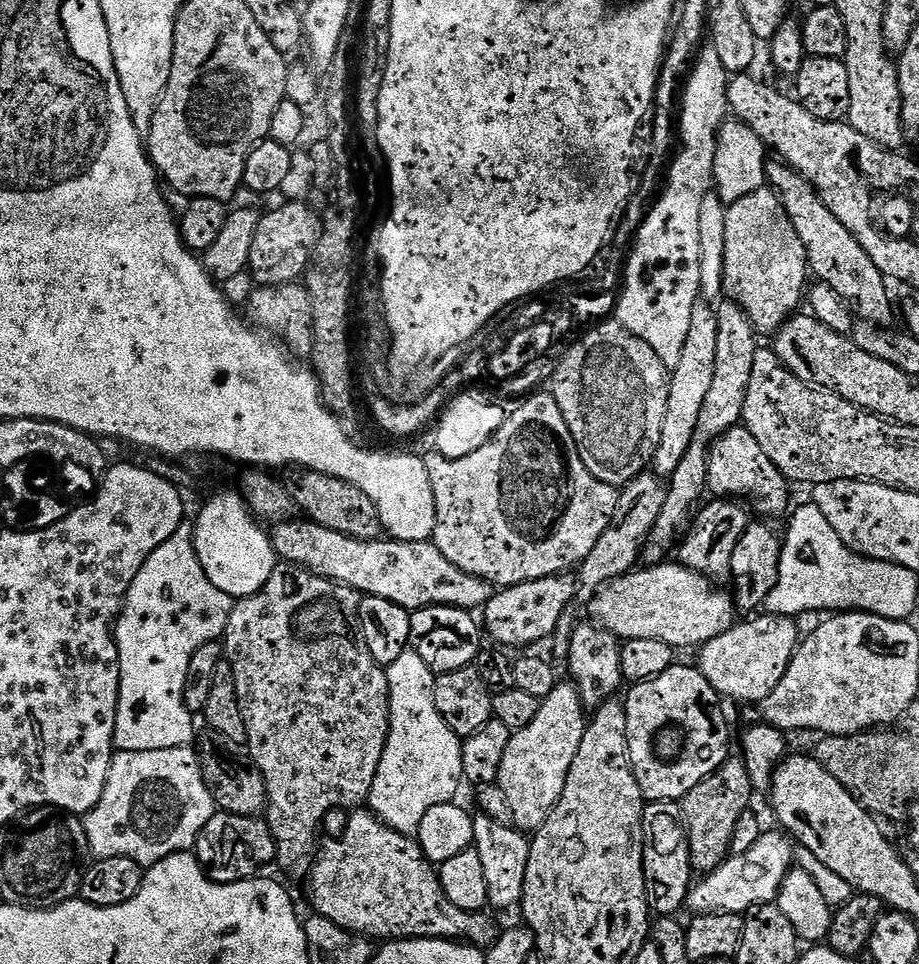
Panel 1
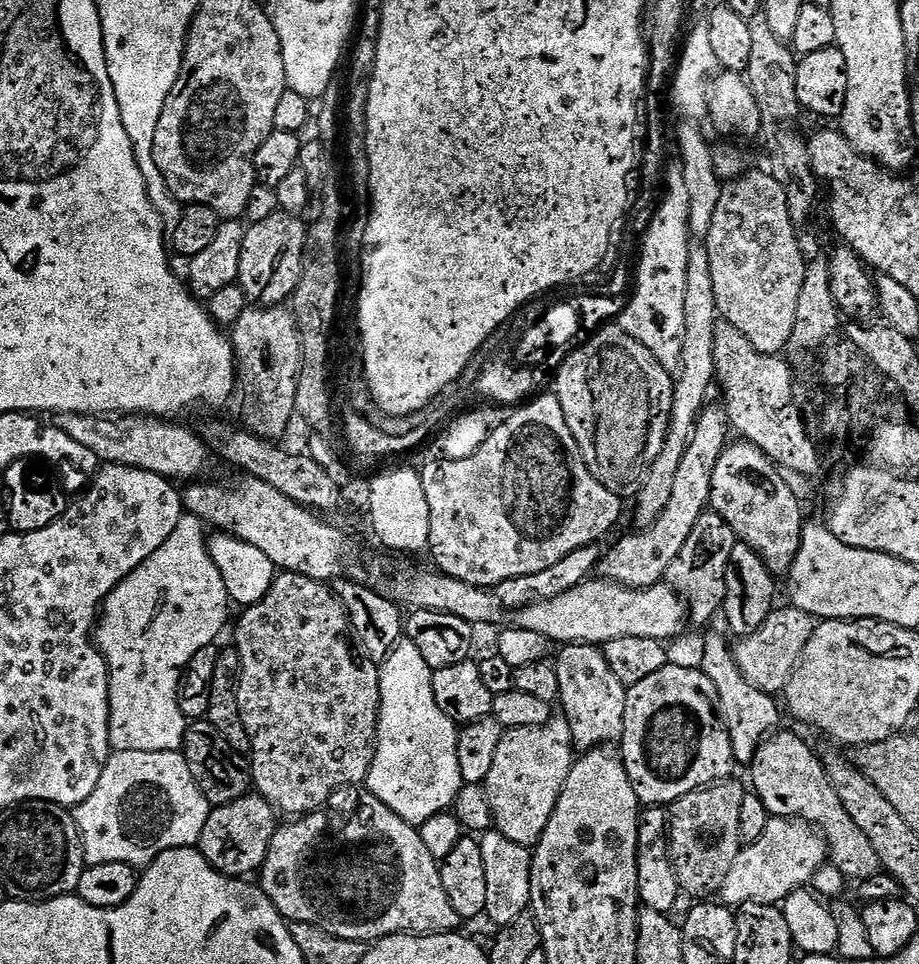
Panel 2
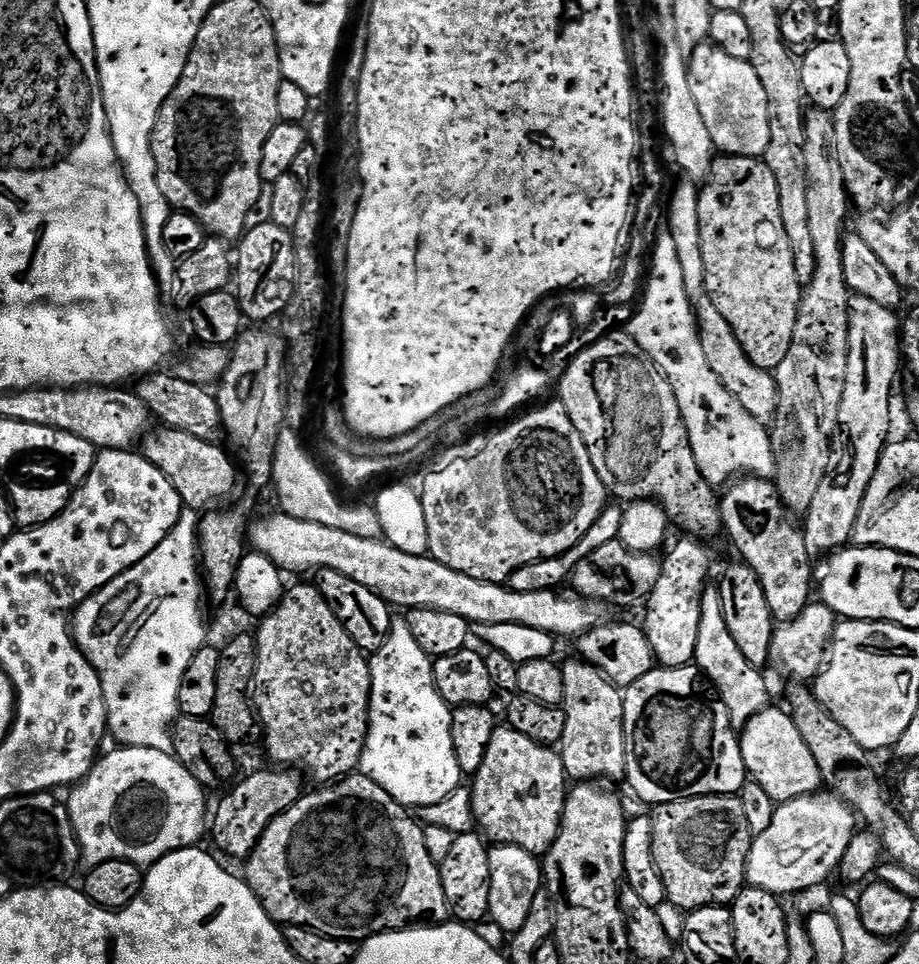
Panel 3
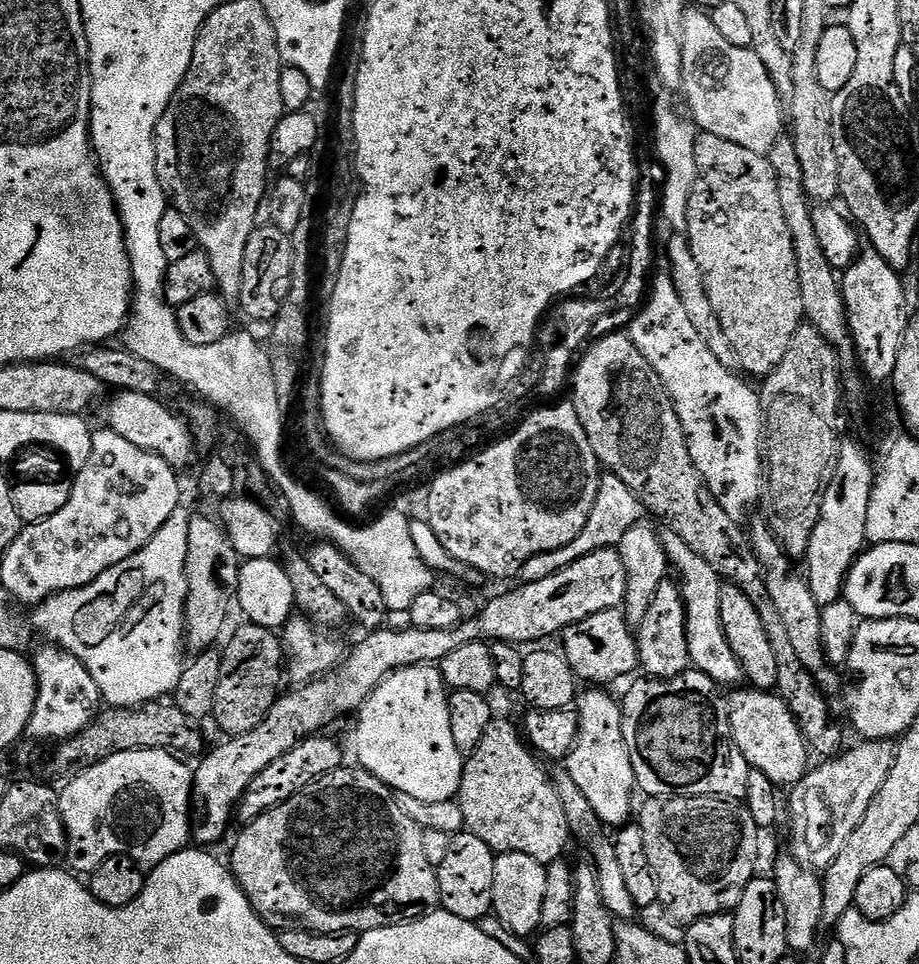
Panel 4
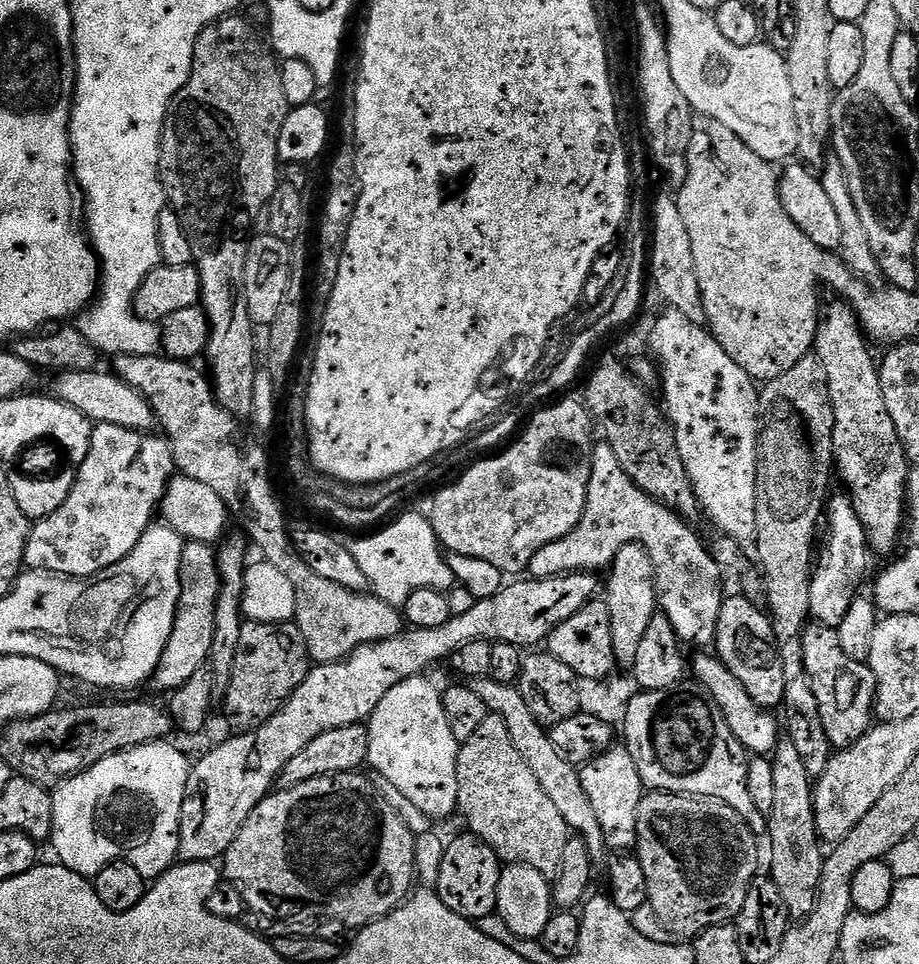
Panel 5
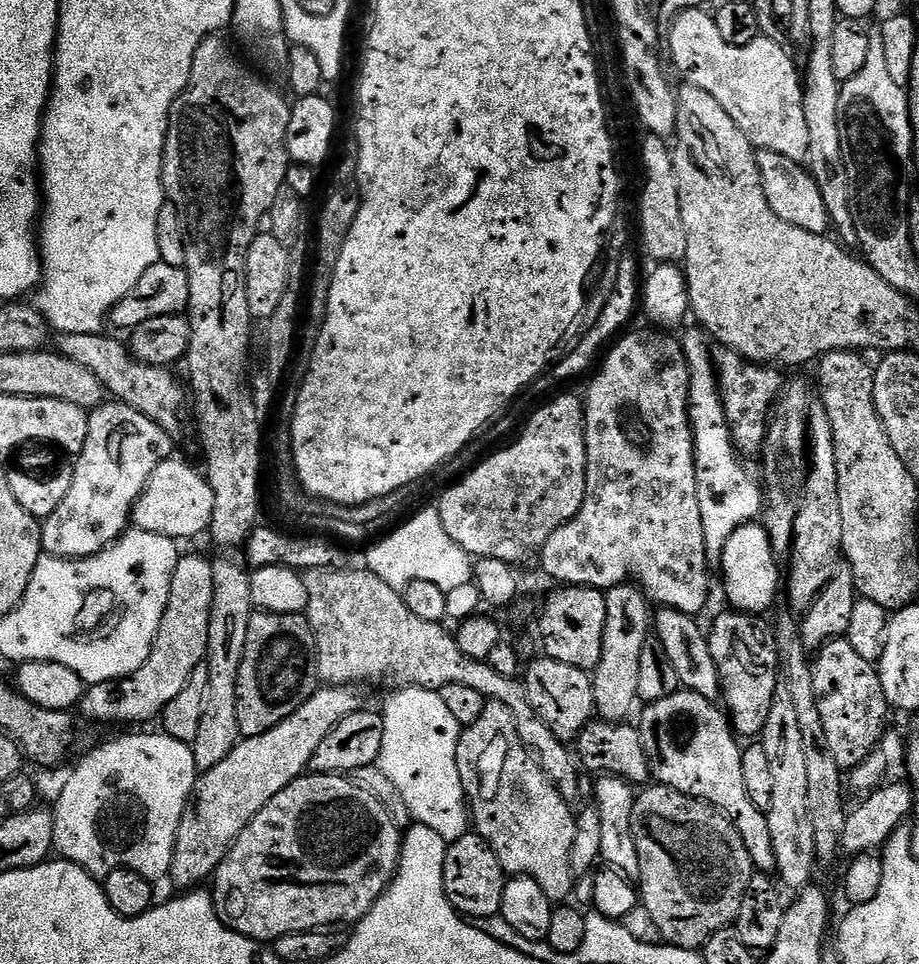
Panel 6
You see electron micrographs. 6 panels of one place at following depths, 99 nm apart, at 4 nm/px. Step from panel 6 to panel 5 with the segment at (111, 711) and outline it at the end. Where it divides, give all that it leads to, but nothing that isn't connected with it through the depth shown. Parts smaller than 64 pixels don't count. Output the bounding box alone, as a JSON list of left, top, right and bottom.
[154,540,220,694]

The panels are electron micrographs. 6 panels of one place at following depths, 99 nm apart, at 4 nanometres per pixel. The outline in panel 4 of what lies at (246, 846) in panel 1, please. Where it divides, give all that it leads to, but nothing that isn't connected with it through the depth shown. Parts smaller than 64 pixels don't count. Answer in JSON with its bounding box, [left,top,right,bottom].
[238,734,344,822]

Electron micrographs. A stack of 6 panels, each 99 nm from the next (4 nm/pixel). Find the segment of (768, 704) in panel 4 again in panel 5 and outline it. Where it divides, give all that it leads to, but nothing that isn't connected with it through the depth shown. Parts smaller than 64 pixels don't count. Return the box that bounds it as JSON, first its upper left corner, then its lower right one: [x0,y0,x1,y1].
[690,654,782,756]

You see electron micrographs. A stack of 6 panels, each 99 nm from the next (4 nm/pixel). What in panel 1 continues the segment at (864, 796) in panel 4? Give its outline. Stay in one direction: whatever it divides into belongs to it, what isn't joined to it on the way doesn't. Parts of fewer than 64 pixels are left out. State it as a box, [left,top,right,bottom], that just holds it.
[687,831,794,916]

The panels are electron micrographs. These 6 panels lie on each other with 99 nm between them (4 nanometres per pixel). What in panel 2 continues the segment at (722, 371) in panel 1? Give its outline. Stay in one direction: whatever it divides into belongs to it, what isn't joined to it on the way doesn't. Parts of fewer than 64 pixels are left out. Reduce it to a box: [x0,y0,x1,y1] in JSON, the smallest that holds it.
[599,407,730,588]

